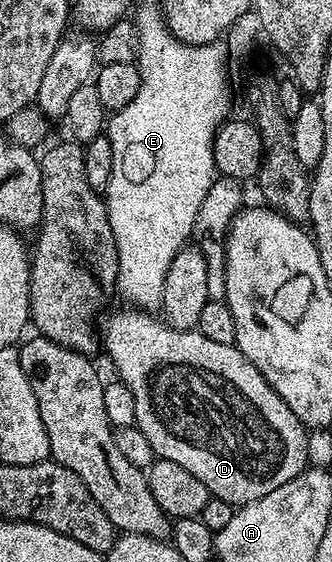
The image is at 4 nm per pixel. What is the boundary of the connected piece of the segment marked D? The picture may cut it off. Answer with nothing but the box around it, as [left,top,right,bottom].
[102,309,308,505]

